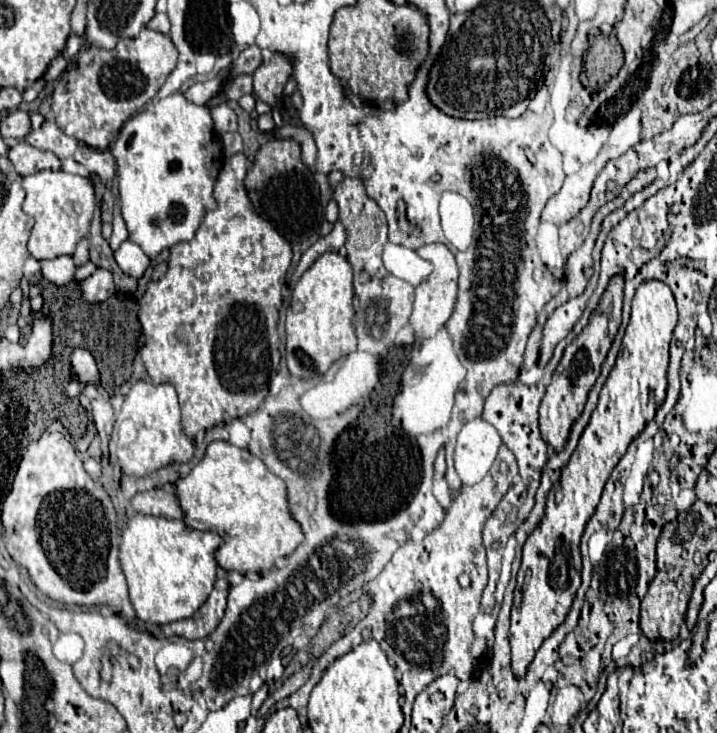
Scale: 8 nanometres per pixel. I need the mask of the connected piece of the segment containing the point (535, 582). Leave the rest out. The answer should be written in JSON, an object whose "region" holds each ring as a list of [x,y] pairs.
{"region":[[[646,280],[638,286],[632,300],[632,314],[622,338],[622,348],[610,370],[598,404],[584,428],[574,454],[562,470],[564,498],[560,502],[550,494],[544,508],[544,518],[530,532],[522,548],[522,564],[514,588],[514,604],[510,614],[510,646],[512,646],[512,670],[518,678],[526,674],[538,646],[562,624],[566,618],[574,594],[580,586],[580,536],[584,532],[602,486],[610,476],[610,470],[624,456],[628,444],[644,430],[646,422],[654,418],[660,396],[666,394],[666,366],[668,346],[672,330],[676,326],[678,312],[672,290],[660,280]]]}

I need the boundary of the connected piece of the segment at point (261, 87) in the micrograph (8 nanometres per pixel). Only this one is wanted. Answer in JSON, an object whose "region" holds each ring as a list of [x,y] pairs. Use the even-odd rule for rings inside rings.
{"region":[[[272,58],[268,64],[260,64],[252,78],[252,94],[274,106],[282,98],[284,84],[290,78],[290,62],[286,62],[286,58]]]}

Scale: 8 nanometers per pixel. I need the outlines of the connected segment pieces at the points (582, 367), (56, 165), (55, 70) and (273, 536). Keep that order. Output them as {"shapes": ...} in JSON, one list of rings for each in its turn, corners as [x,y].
{"shapes":[[[[614,276],[604,290],[598,308],[592,312],[588,326],[566,346],[564,356],[560,364],[554,370],[552,382],[544,394],[542,406],[540,406],[540,426],[542,426],[542,438],[546,438],[546,444],[550,444],[554,450],[562,450],[562,446],[568,440],[570,428],[574,420],[582,414],[582,408],[586,404],[588,392],[594,386],[600,366],[610,350],[612,338],[616,336],[616,330],[620,326],[620,316],[622,316],[622,294],[624,294],[624,278]]],[[[18,142],[10,148],[10,162],[14,164],[16,172],[20,176],[28,176],[28,174],[34,174],[34,172],[40,172],[40,170],[60,170],[62,168],[62,162],[50,154],[50,152],[44,152],[44,150],[38,150],[26,142]]],[[[56,56],[56,58],[48,64],[48,70],[46,70],[44,78],[46,78],[46,80],[54,80],[54,78],[58,78],[64,70],[66,70],[66,60],[64,60],[62,56]]],[[[210,442],[204,458],[188,476],[178,478],[174,486],[176,500],[184,512],[184,524],[192,530],[216,532],[222,538],[214,556],[224,570],[242,574],[270,570],[276,558],[290,556],[304,538],[298,522],[290,518],[286,484],[260,458],[230,442]]]]}

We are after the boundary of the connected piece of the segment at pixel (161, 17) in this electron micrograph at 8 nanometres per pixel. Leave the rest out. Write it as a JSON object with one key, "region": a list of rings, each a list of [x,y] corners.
{"region":[[[154,14],[152,20],[146,24],[146,28],[156,30],[156,32],[162,32],[162,34],[168,34],[168,30],[170,30],[168,16],[166,16],[166,14]]]}

